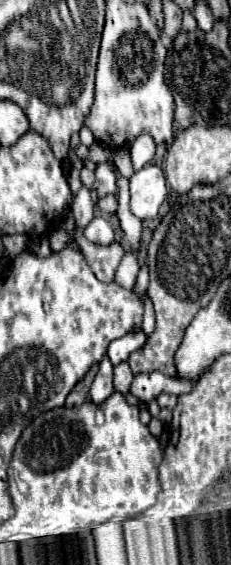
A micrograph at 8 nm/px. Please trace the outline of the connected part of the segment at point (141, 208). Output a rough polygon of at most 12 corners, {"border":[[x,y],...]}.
{"border":[[158,165],[130,177],[130,211],[154,219],[166,195]]}

